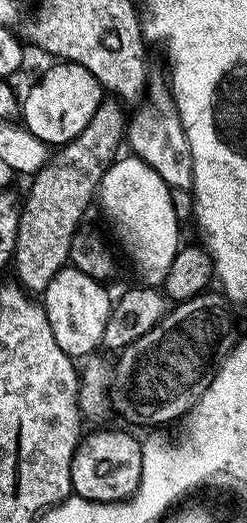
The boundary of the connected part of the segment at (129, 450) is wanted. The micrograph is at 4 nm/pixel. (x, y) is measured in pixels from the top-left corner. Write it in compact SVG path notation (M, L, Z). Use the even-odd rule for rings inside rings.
M115 428L91 432L88 436L86 433L73 454L71 491L81 498L102 504L118 504L132 499L141 482L142 461L143 444L135 441L129 433L118 432Z

